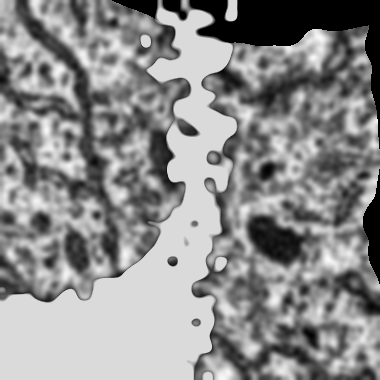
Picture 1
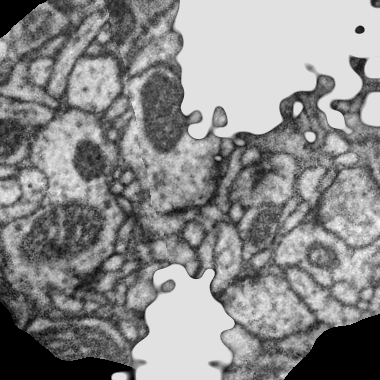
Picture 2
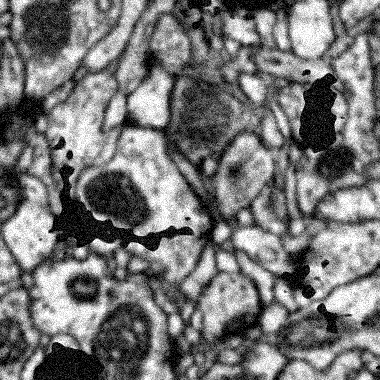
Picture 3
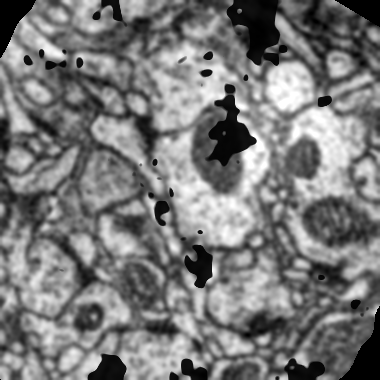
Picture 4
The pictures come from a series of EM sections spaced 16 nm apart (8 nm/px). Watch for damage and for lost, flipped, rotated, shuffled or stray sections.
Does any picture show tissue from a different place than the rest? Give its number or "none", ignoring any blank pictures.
1

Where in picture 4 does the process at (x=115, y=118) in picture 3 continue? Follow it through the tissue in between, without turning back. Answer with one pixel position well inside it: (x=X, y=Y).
(x=136, y=104)

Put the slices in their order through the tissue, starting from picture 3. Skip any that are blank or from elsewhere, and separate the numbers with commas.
3, 2, 4

